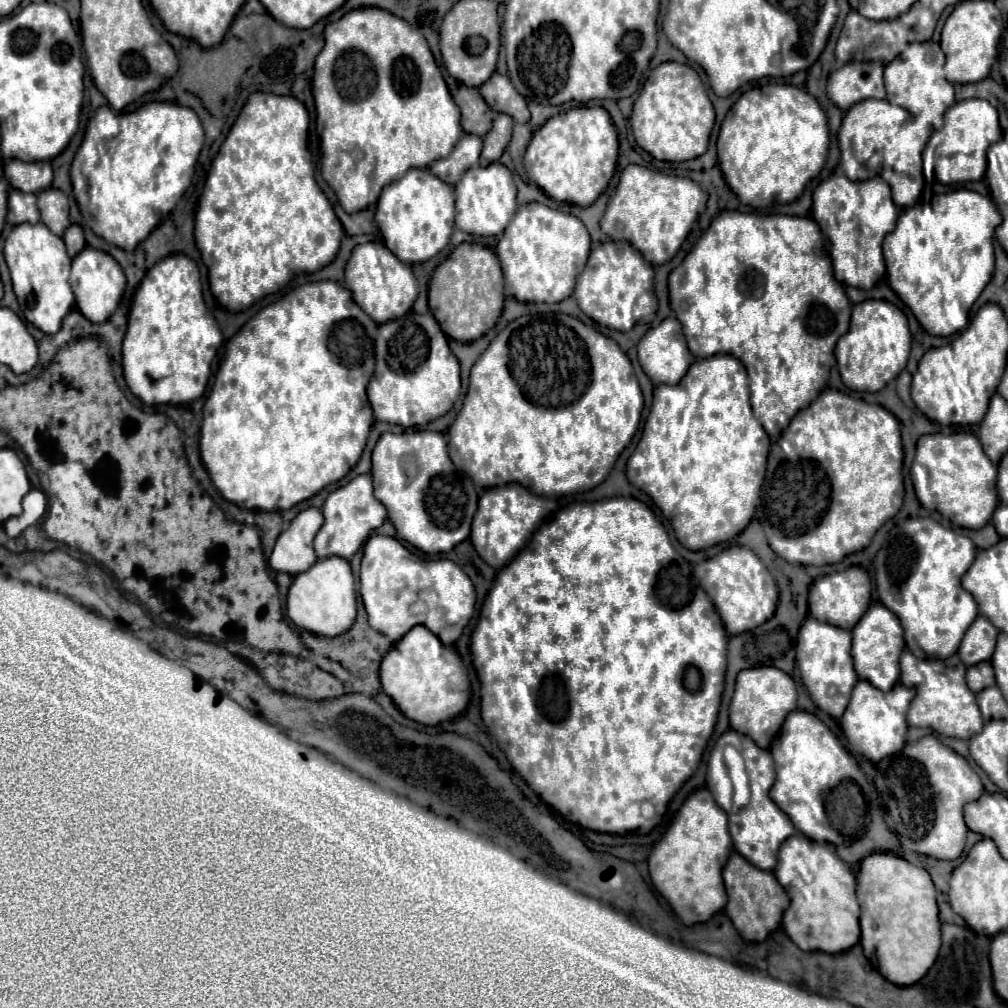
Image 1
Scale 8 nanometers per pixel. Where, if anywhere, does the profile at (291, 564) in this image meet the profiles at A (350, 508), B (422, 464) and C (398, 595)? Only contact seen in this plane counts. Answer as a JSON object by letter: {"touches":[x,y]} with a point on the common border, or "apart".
{"A":{"touches":[317,532]},"B":"apart","C":"apart"}

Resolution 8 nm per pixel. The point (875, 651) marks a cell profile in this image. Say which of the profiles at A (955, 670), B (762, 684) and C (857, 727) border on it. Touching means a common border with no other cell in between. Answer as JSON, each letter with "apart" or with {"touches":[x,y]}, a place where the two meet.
{"A":{"touches":[899,665]},"B":"apart","C":{"touches":[875,686]}}

